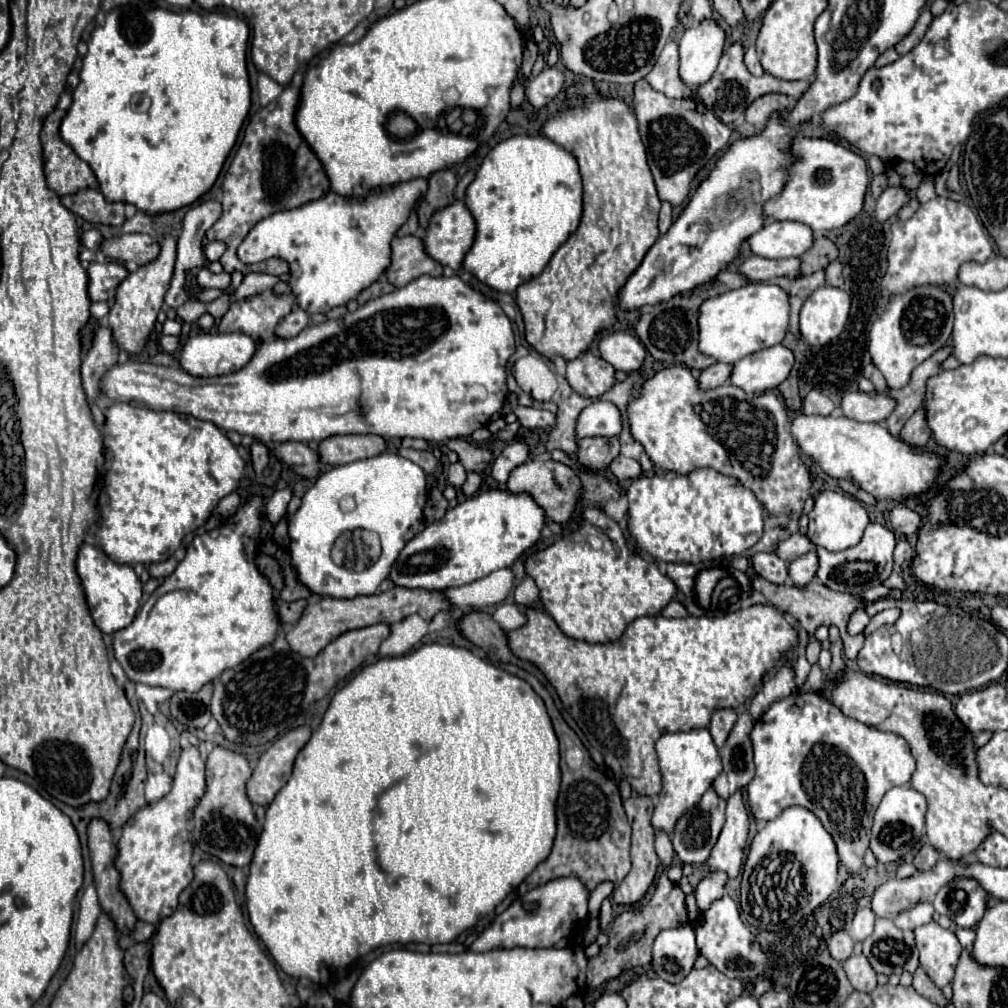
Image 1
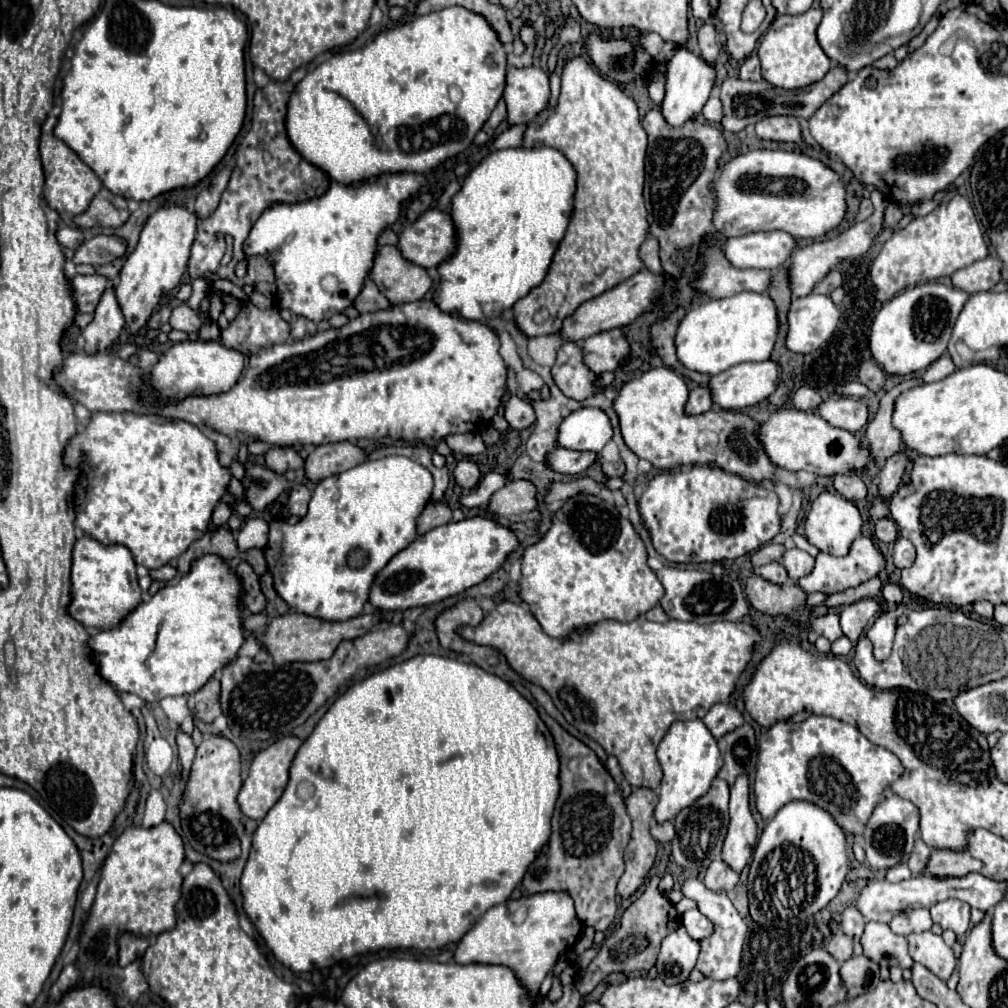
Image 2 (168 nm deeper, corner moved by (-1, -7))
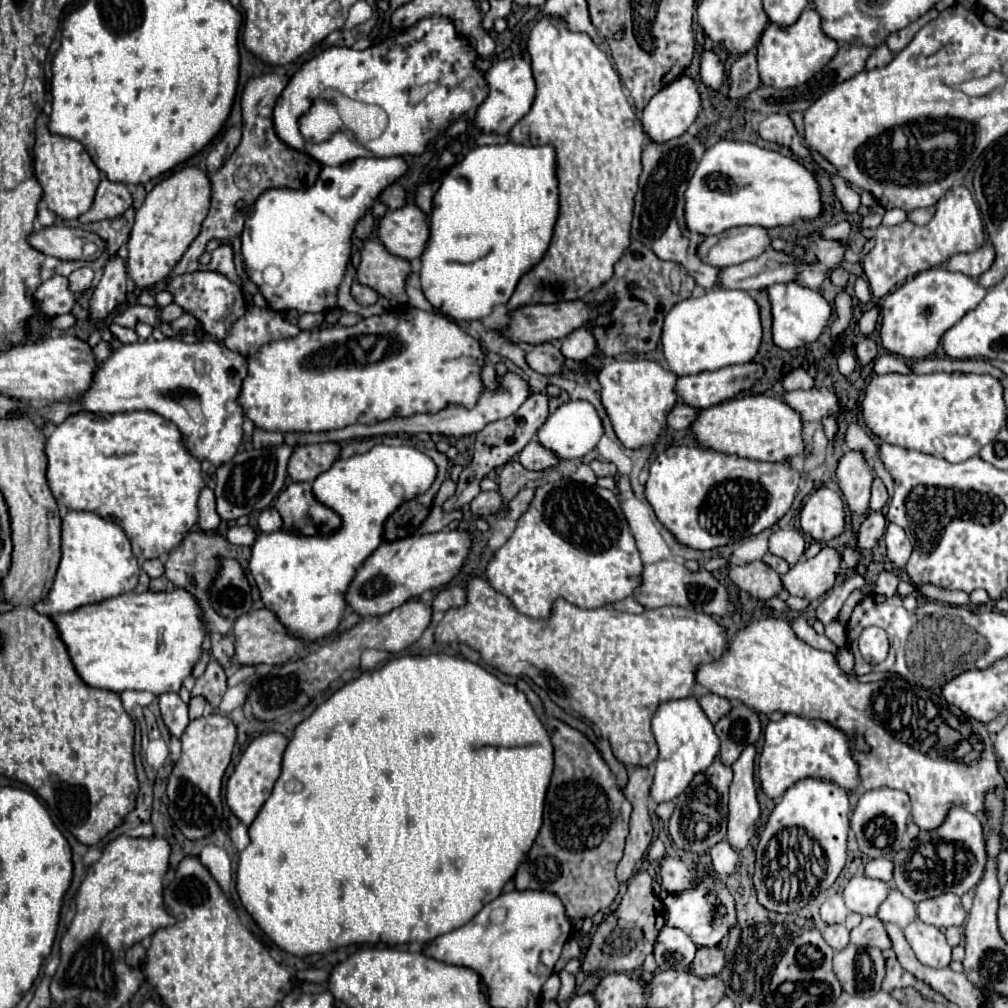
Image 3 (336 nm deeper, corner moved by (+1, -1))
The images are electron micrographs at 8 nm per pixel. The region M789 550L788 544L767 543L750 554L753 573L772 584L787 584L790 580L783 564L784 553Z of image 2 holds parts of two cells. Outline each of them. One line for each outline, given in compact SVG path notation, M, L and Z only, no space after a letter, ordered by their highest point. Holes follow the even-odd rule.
M767 543L750 554L749 559L752 558L752 564L754 564L753 566L750 566L752 570L755 570L769 562L781 563L783 562L784 553L787 550L789 550L788 544Z
M769 562L760 566L760 568L753 570L753 573L772 584L787 584L790 580L786 568L784 568L782 563L779 562Z

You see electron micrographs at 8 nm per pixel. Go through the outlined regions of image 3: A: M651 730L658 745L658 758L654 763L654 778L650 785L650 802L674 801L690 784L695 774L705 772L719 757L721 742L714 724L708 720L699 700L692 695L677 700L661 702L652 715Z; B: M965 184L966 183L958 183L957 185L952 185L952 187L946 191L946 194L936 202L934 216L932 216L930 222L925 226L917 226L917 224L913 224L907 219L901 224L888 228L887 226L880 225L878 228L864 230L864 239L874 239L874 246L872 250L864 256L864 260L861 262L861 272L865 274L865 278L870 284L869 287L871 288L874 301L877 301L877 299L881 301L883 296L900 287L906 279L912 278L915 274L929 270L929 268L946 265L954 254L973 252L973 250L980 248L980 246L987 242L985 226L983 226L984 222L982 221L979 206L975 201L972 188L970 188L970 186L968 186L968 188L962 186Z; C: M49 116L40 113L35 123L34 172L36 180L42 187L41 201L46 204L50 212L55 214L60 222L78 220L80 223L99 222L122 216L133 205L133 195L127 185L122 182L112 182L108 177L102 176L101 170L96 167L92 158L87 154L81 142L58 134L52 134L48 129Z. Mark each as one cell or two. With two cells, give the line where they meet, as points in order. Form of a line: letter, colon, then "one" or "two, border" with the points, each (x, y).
A: one
B: one
C: two, border (102, 176), (95, 189), (91, 205), (76, 219)

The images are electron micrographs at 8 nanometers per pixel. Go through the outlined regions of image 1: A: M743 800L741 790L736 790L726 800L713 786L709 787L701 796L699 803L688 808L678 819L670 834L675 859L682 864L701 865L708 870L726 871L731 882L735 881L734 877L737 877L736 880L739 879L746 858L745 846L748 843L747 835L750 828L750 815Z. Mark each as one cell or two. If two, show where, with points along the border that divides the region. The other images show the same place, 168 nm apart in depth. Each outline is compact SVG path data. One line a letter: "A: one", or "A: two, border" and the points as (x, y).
A: two, border (726, 800), (725, 819), (705, 865)

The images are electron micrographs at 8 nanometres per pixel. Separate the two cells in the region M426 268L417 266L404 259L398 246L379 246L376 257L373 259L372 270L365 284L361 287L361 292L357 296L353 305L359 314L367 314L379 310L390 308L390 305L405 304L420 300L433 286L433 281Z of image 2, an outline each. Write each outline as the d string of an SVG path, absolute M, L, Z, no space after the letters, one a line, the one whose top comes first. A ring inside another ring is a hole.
M379 246L369 277L391 305L420 300L433 286L426 268L404 259L398 246Z
M367 277L353 305L359 314L367 314L390 308L391 302L378 290L376 284L373 284L373 280Z

